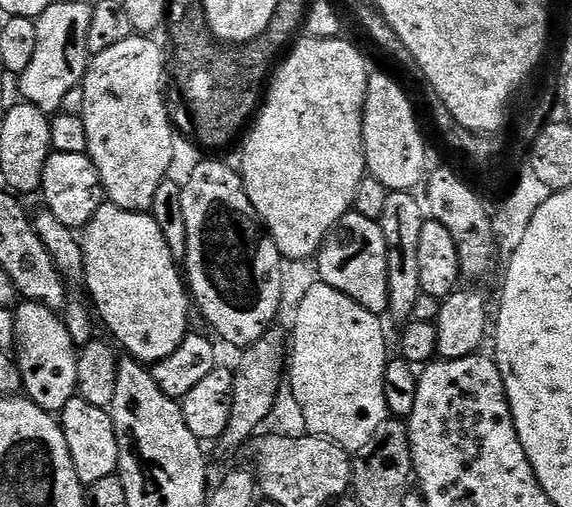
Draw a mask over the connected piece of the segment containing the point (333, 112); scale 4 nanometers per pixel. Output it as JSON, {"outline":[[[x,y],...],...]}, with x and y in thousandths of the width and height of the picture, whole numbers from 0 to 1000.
{"outline":[[[528,73],[505,101],[507,110],[495,120],[486,150],[484,140],[477,150],[479,166],[477,156],[470,166],[472,189],[467,195],[463,189],[462,209],[435,252],[437,268],[423,290],[420,343],[434,396],[441,396],[488,499],[502,513],[535,515],[540,503],[544,509],[554,501],[572,460],[615,414],[622,365],[642,351],[640,302],[633,294],[633,217],[650,140],[640,134],[638,112],[605,73]]]}

